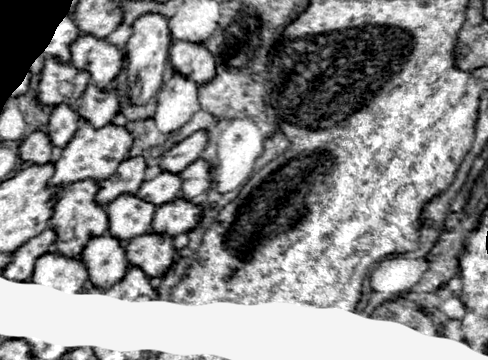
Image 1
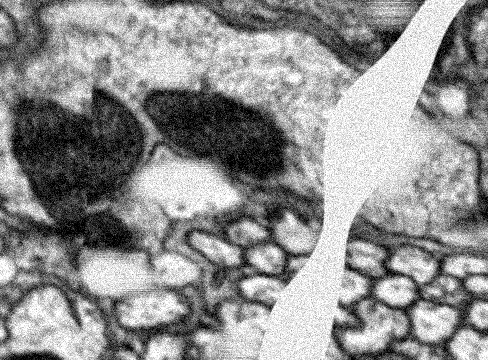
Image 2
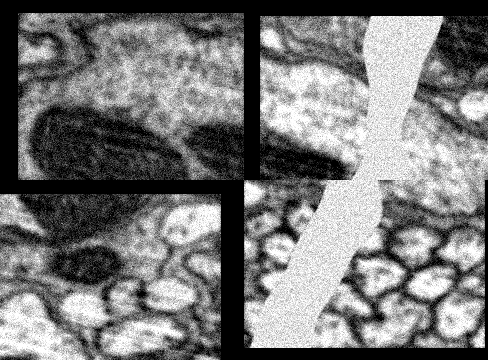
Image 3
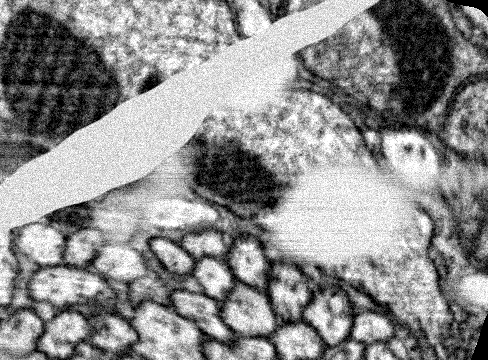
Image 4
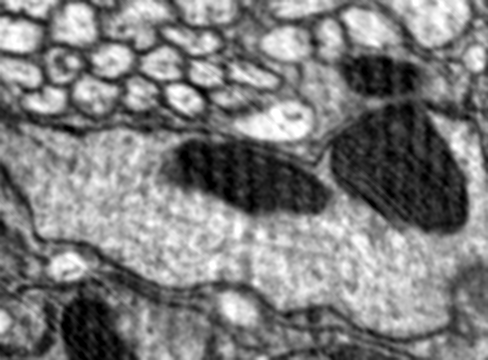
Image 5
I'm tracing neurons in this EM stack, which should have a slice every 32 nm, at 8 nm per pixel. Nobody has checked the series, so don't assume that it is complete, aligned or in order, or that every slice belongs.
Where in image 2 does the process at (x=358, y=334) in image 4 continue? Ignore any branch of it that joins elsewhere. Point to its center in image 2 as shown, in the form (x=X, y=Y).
(x=461, y=266)

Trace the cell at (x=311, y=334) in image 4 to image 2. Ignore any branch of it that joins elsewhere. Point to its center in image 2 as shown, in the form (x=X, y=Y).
(x=398, y=291)

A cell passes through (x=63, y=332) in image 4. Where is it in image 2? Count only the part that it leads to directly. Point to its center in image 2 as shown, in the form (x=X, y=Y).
(x=167, y=354)

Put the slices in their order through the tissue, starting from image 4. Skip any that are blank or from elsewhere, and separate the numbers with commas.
4, 1, 5, 3, 2

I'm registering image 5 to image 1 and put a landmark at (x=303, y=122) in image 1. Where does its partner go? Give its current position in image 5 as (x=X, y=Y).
(x=340, y=165)

